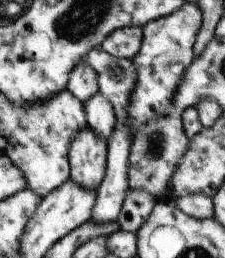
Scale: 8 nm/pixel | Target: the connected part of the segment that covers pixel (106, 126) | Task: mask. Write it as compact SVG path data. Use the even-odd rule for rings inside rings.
M98 92L82 105L87 128L106 142L107 139L110 139L110 133L116 123L112 105Z

